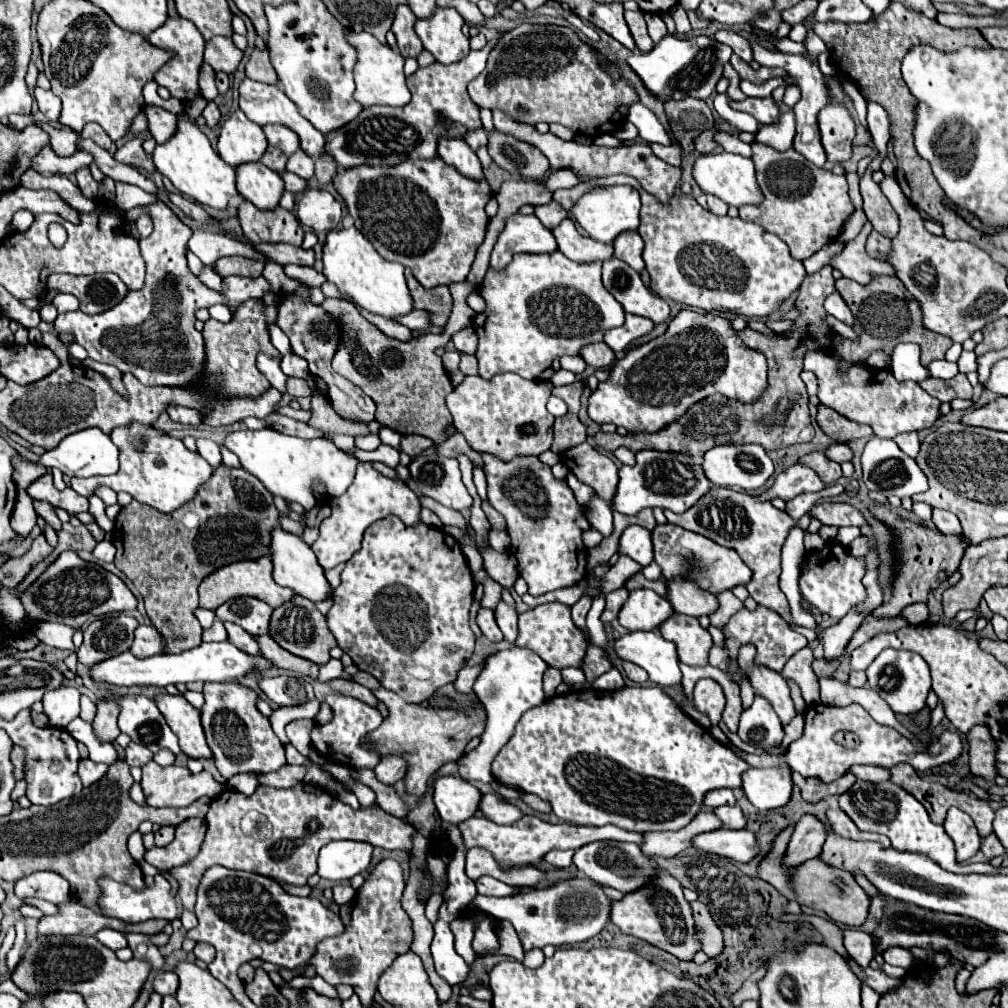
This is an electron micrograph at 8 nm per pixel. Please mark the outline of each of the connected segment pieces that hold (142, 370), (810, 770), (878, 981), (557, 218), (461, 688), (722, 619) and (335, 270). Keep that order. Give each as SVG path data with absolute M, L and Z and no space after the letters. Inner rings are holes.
M162 201L148 205L146 209L154 219L154 231L150 237L140 239L140 251L148 263L152 263L152 259L160 259L160 265L146 265L146 285L140 291L128 291L128 295L106 313L60 313L54 325L56 331L74 333L76 343L88 351L90 359L110 363L122 373L132 373L144 385L196 387L200 383L206 351L202 333L194 329L194 311L214 303L230 303L238 307L244 299L262 299L272 291L272 287L263 276L231 275L226 277L224 293L208 289L198 277L192 275L186 263L186 243L192 235L190 227L186 227Z
M810 705L806 711L804 711L804 719L806 719L806 725L804 725L804 735L790 743L788 751L780 757L774 757L774 755L748 755L744 751L740 751L738 747L734 747L730 743L730 739L722 733L722 729L718 725L712 725L710 727L710 733L716 741L728 745L734 753L738 753L738 757L742 757L744 761L748 761L752 767L770 767L774 765L774 761L782 761L786 763L792 771L798 771L800 775L804 777L818 777L822 779L824 783L832 783L836 781L838 777L842 777L852 765L856 763L864 763L864 765L880 765L880 767L894 767L898 763L908 763L912 765L916 771L926 771L930 767L936 767L936 765L942 765L948 763L954 759L958 759L962 755L962 739L956 731L946 730L938 737L936 743L928 745L926 751L918 751L914 747L914 743L900 735L896 729L892 727L886 727L886 725L880 725L876 723L864 707L860 705L848 705L848 707L830 707L830 705ZM838 731L850 731L850 733L856 733L858 737L858 745L854 749L846 749L844 745L838 745L834 741L834 735Z
M850 959L850 967L852 967L852 971L858 975L858 977L862 977L878 995L882 995L882 993L890 993L890 991L894 991L894 989L898 989L900 987L900 983L902 983L902 979L894 979L894 977L888 977L884 971L880 971L880 969L872 969L872 967L866 967L866 969L862 969L862 967L858 967L856 965L856 961L852 961Z
M556 201L548 203L548 205L540 205L536 207L536 217L542 221L542 225L546 225L548 229L554 229L562 219L566 219L570 213Z
M482 663L480 665L474 665L474 667L464 667L460 673L458 673L458 679L454 681L454 689L458 693L472 693L472 685L478 677L478 673L482 671Z
M722 591L722 593L718 593L716 597L718 597L718 609L716 609L714 613L710 613L708 619L710 619L712 625L716 625L718 629L722 629L722 625L724 625L736 611L740 611L744 605L742 605L742 601L736 599L730 591Z
M328 231L324 243L324 275L342 293L352 295L364 309L394 319L412 311L412 297L406 287L404 267L378 255L372 243L360 231Z

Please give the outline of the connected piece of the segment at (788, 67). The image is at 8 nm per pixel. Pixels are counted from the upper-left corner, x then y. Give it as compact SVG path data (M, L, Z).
M754 37L748 39L752 53L754 53L754 61L766 67L782 67L790 77L798 79L798 87L802 89L802 99L794 105L794 113L796 113L796 137L794 137L794 149L798 153L802 153L808 161L812 161L818 167L824 167L826 163L826 153L822 149L820 143L820 133L818 133L818 113L830 103L830 91L828 85L824 83L824 75L818 69L816 61L810 61L804 55L784 55L782 51L770 51L766 47L762 47L758 41L754 41Z

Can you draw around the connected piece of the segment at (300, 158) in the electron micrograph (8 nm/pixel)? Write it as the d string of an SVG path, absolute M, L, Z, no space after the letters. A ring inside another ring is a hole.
M298 149L286 163L286 169L296 173L302 179L310 179L314 175L314 161L302 149Z

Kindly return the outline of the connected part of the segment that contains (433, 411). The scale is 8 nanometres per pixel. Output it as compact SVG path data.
M464 281L450 285L450 291L454 297L454 309L444 331L424 333L410 341L396 341L382 335L372 323L368 323L358 313L358 309L350 301L326 299L322 303L322 307L332 317L336 317L342 331L342 341L332 359L332 367L372 397L372 401L376 403L376 421L380 425L390 427L402 435L416 433L428 437L436 445L448 439L446 429L452 427L452 417L444 399L454 387L450 383L450 375L442 365L442 359L434 355L434 349L444 347L450 341L452 333L472 325L476 317L476 313L466 305L466 297L474 291L474 287L468 281Z

